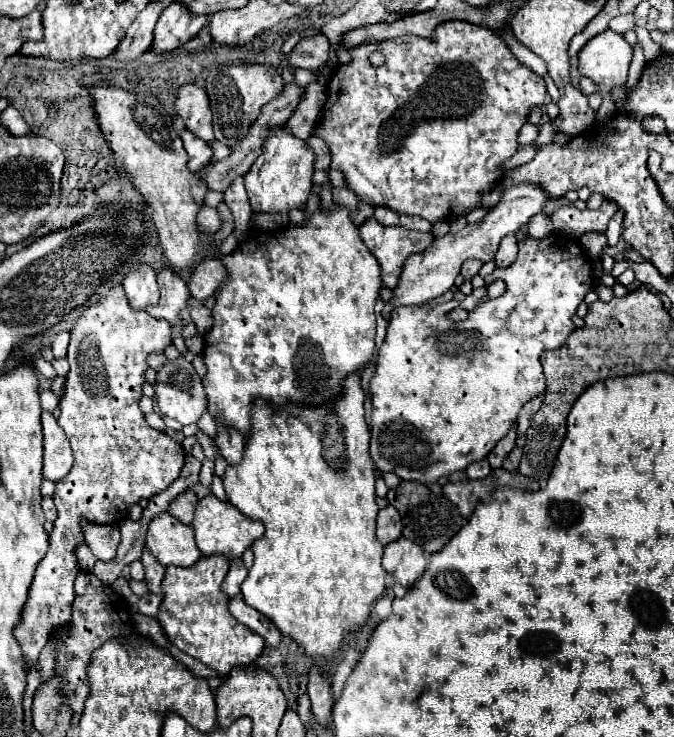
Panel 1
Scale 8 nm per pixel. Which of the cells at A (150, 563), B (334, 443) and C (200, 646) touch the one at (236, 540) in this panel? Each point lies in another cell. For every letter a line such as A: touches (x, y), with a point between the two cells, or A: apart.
A: apart
B: touches (249, 518)
C: touches (216, 554)

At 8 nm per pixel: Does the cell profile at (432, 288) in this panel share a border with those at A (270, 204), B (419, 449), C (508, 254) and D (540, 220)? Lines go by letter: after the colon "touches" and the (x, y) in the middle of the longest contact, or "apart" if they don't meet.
A: apart
B: touches (404, 305)
C: touches (499, 243)
D: touches (533, 216)

